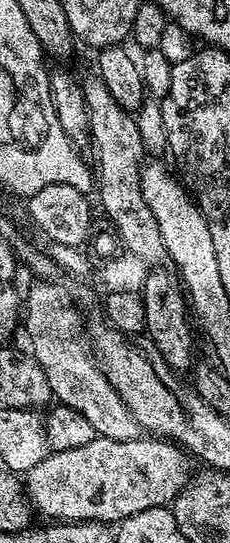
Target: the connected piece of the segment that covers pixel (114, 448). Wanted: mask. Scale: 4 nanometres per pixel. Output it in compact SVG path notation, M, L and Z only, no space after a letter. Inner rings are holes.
M98 436L91 440L91 444L50 452L43 461L35 464L35 468L27 471L23 485L34 511L40 517L42 514L43 517L49 518L45 520L60 520L65 524L119 524L125 518L135 516L139 512L147 512L147 508L172 504L179 492L191 481L188 461L190 462L190 459L180 449L174 448L171 442L155 436L138 436L131 440L111 440Z

